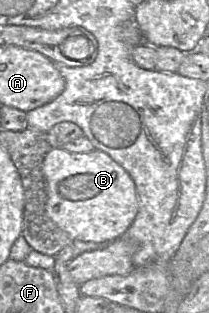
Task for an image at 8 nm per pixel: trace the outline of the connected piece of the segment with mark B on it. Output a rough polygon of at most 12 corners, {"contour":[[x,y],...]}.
{"contour":[[52,148],[47,216],[107,244],[138,213],[129,173],[103,151]]}

